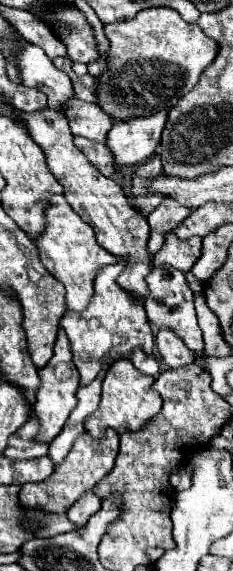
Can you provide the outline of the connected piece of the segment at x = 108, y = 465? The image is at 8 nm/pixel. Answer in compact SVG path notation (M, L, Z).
M108 429L104 439L92 439L84 431L74 441L68 457L64 457L64 461L56 467L56 471L49 478L40 481L40 483L22 485L22 489L20 489L22 507L26 507L26 509L44 509L48 513L66 513L72 507L72 503L84 491L92 491L96 487L96 483L112 471L116 455L118 455L118 435L112 429Z

